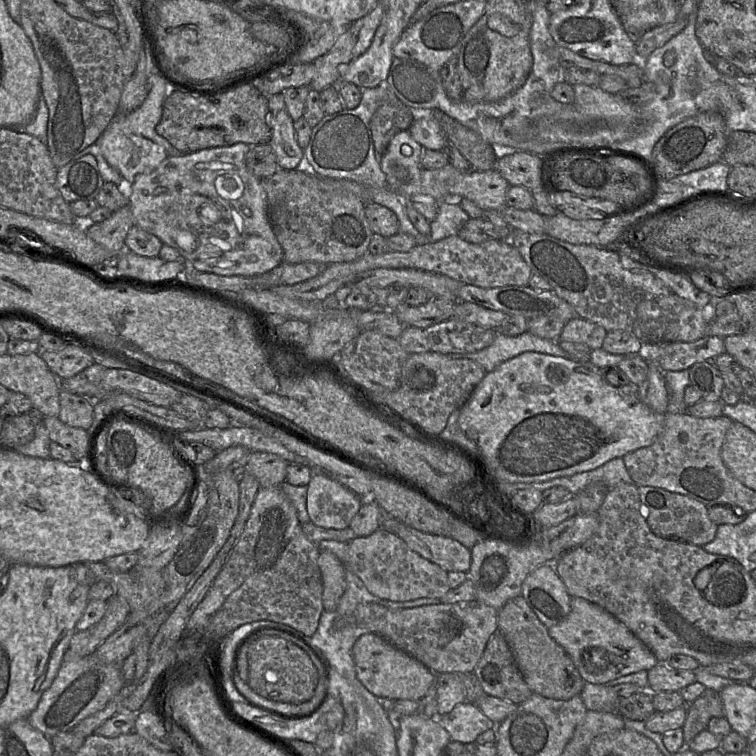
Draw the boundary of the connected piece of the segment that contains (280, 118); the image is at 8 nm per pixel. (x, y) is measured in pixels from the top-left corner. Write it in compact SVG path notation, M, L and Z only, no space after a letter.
M282 93L269 97L268 110L271 129L269 144L277 157L278 169L294 170L302 167L304 149L296 140L294 121L287 111Z

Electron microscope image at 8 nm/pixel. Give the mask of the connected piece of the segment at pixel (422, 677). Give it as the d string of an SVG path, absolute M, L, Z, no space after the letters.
M374 633L363 634L355 641L352 647L352 656L359 681L383 702L419 701L435 681L436 673Z

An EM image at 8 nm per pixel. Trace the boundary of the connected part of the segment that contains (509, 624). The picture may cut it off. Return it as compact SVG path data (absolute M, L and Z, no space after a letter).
M520 595L507 601L498 613L498 631L505 638L523 679L532 693L555 700L580 695L585 681L567 652L549 635L548 628Z

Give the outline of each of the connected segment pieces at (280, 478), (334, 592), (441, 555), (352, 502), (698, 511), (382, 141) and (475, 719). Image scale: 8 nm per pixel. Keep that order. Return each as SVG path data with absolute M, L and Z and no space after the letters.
M251 452L244 471L259 481L261 488L279 486L285 481L289 463L276 454L269 452Z
M320 551L318 565L321 572L323 593L322 604L325 611L333 611L347 587L345 565L329 551Z
M383 511L380 527L400 537L411 550L446 572L467 573L470 569L471 549L453 538L418 531Z
M323 472L313 473L307 484L306 509L310 521L326 529L349 527L363 498Z
M638 486L638 490L644 518L656 536L700 547L715 538L718 526L709 518L708 508L701 502L658 487Z
M391 94L385 102L382 102L370 120L376 153L383 154L393 136L402 130L407 130L413 120L410 107L401 102L395 94Z
M470 702L456 705L450 712L437 717L453 741L468 744L476 741L483 732L496 727L477 706Z

